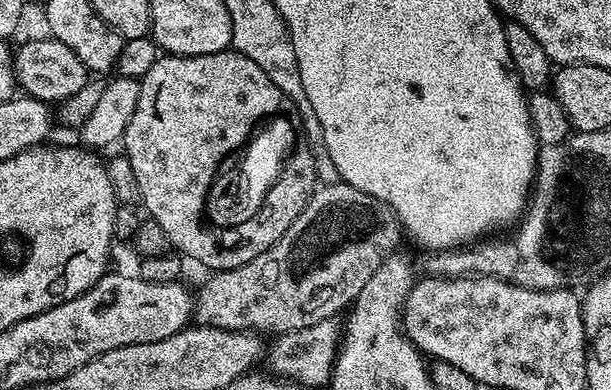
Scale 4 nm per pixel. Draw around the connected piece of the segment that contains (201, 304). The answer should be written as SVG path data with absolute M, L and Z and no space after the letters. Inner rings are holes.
M338 183L335 185L322 184L313 190L313 196L309 198L307 204L303 207L303 211L295 219L295 223L291 223L291 227L287 227L287 231L283 231L280 239L273 244L267 251L263 251L263 255L255 255L255 259L251 259L251 263L243 263L234 269L223 269L209 275L209 278L201 285L201 290L196 290L193 298L193 316L192 320L199 325L210 325L216 329L226 329L227 331L243 331L244 329L256 331L262 335L276 335L278 333L286 333L292 329L299 327L311 327L311 323L319 323L336 318L337 312L348 310L353 301L359 295L359 291L363 291L363 283L367 283L367 279L371 279L371 275L375 275L385 260L398 252L397 244L403 241L403 230L401 222L397 219L397 214L389 205L384 205L379 199L375 199L371 195L367 195L363 191L359 191L355 187Z

